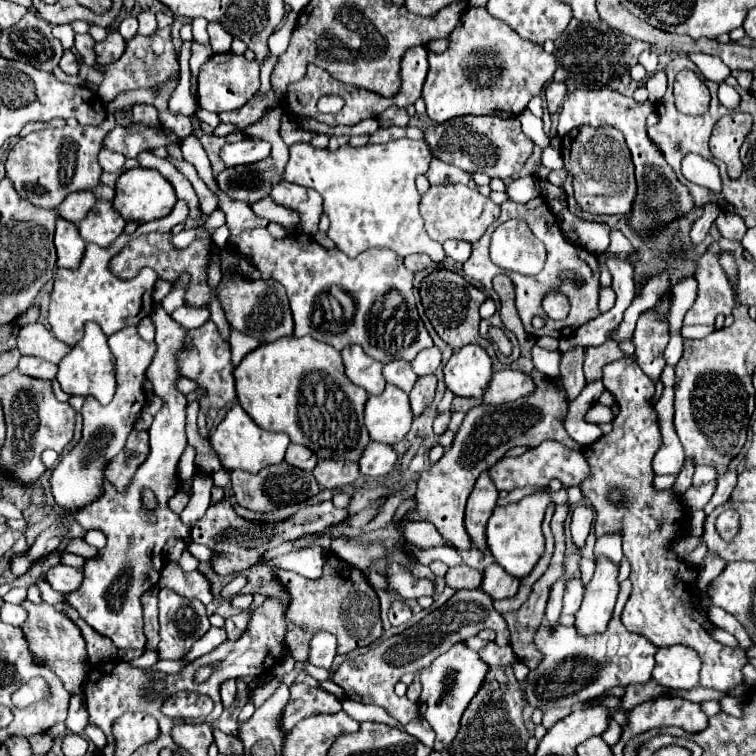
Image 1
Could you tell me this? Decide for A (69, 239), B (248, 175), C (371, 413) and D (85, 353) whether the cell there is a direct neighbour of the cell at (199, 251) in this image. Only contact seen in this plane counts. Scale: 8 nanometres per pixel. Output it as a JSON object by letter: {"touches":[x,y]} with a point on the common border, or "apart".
{"A":"apart","B":"apart","C":"apart","D":"apart"}

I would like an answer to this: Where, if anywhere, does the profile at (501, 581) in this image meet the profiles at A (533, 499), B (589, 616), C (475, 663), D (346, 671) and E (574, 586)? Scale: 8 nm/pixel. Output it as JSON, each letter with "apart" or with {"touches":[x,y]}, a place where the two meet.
{"A":{"touches":[506,570]},"B":"apart","C":"apart","D":{"touches":[487,594]},"E":"apart"}

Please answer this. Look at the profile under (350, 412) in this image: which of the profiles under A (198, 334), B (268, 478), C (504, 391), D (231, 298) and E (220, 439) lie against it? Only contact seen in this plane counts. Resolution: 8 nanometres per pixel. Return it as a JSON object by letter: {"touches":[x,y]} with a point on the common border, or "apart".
{"A":{"touches":[234,382]},"B":"apart","C":"apart","D":{"touches":[277,339]},"E":{"touches":[260,426]}}

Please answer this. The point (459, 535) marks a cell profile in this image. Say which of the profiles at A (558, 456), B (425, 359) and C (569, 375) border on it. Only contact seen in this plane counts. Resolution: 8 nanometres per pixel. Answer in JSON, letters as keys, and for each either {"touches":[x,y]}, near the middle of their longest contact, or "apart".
{"A":{"touches":[556,441]},"B":"apart","C":{"touches":[566,394]}}

